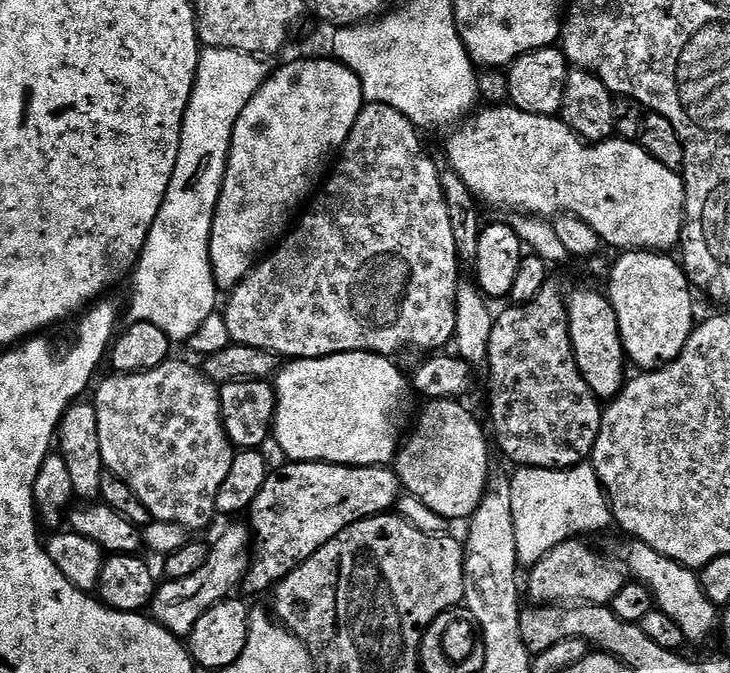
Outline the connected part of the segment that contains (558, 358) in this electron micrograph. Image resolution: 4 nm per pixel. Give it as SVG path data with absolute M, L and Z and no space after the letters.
M547 298L541 299L534 304L523 306L508 306L504 313L495 317L490 334L490 350L486 361L488 368L488 412L492 415L492 422L496 426L496 440L500 448L513 460L513 465L527 466L529 468L572 468L575 464L583 464L589 459L598 442L600 434L600 417L602 415L601 401L596 399L590 386L582 378L582 374L576 369L576 361L572 355L572 346L569 343L568 321L565 313L556 308Z

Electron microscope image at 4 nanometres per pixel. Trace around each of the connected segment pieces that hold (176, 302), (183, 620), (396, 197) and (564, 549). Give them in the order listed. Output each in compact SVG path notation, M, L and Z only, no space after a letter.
M204 48L200 53L200 66L196 71L196 85L192 87L192 97L188 103L188 109L184 115L184 133L180 139L180 153L178 154L178 162L176 169L172 175L172 181L168 187L168 193L164 199L162 210L158 214L158 218L152 227L152 233L148 235L148 242L144 247L144 253L140 256L140 262L136 266L134 273L134 281L136 280L136 289L132 292L132 317L131 319L137 324L149 324L150 326L158 326L158 330L162 330L174 342L180 340L188 340L191 336L196 336L200 332L200 327L207 322L212 316L212 311L216 308L216 292L218 293L218 285L216 282L216 274L212 269L212 227L214 226L214 218L216 217L216 207L220 201L220 195L224 189L224 175L228 169L228 155L230 154L230 146L232 145L232 135L234 134L234 126L238 122L238 118L242 114L242 110L246 110L246 106L250 102L250 98L254 98L254 94L263 86L264 81L270 75L270 68L267 68L265 61L259 56L251 56L249 52L239 52L238 50L226 50L225 48Z
M232 522L220 536L220 541L211 545L207 566L198 570L185 580L164 582L156 589L156 597L150 605L151 619L162 625L177 638L188 638L195 630L195 624L207 611L233 595L235 588L241 587L242 581L248 575L250 549L254 543L253 533L249 525Z
M365 103L364 109L360 112L359 118L356 119L354 130L348 136L348 141L344 143L343 149L339 153L338 159L335 161L334 167L331 169L326 183L323 185L323 187L325 186L324 193L322 193L316 201L314 201L315 199L311 201L311 204L313 203L312 209L310 209L308 213L305 211L303 215L299 217L299 220L301 219L300 225L298 225L298 220L295 227L293 227L291 231L279 241L278 247L280 247L280 249L278 249L269 260L261 259L259 263L255 265L252 272L249 273L247 280L244 283L237 285L235 290L229 295L233 296L229 298L228 309L224 312L224 324L228 327L229 337L227 339L231 341L231 343L241 344L247 348L257 348L258 350L273 352L277 358L285 358L284 356L288 356L287 358L291 358L292 360L317 360L319 356L333 356L334 354L342 354L343 352L376 352L379 356L391 357L393 354L396 354L392 352L400 352L403 348L421 348L422 351L428 352L431 348L438 348L434 350L447 349L444 347L446 347L447 344L449 347L449 345L453 343L456 335L456 295L458 294L462 283L462 277L460 277L460 263L462 263L462 257L458 250L458 246L454 242L454 226L450 226L450 210L446 204L446 194L442 190L442 182L440 181L441 169L439 167L436 168L435 162L424 153L424 144L420 141L419 135L421 136L421 133L418 131L416 125L409 122L409 120L398 110L394 110L390 106L382 106L381 104Z
M573 538L559 544L556 549L550 553L546 559L536 564L532 569L532 577L527 577L526 592L533 596L535 603L540 606L608 606L611 605L612 599L625 586L626 576L623 571L619 572L610 561L604 556L599 556L592 548L587 548L586 545L580 544L579 539Z

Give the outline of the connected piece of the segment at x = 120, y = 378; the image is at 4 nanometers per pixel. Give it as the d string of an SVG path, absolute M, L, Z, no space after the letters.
M169 359L167 364L153 372L117 375L117 380L108 380L100 389L95 389L94 403L105 469L130 488L153 521L161 520L195 530L217 519L218 494L232 470L234 445L224 427L221 389L197 365L195 368L176 359Z

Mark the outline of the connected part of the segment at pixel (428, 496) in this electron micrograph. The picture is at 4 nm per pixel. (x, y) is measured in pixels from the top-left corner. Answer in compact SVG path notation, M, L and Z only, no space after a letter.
M459 399L454 400L430 400L423 406L424 413L415 421L410 435L403 441L398 452L398 475L403 491L416 497L434 514L446 518L449 522L456 520L467 521L480 508L484 493L488 491L490 477L493 475L492 452L488 449L488 440L484 437L484 428L472 417L468 408L463 408Z

